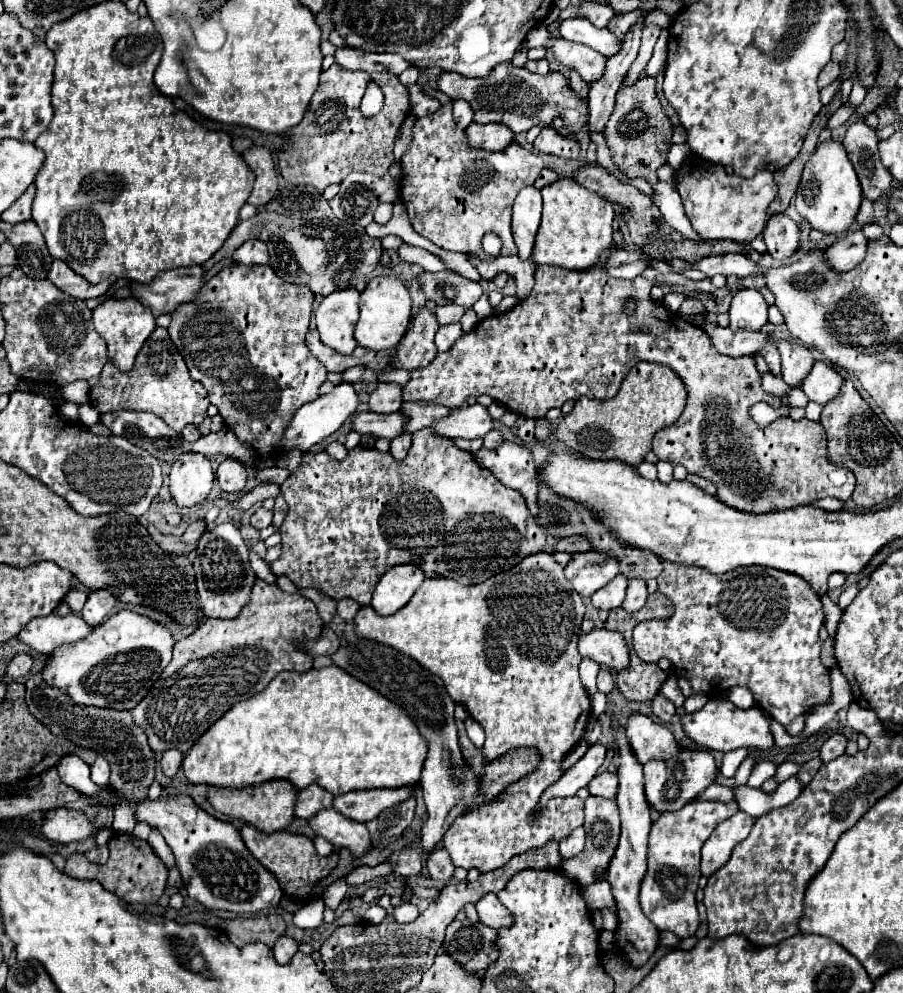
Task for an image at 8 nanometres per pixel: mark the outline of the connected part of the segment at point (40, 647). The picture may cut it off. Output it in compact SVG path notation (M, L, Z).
M52 613L50 617L36 617L28 621L16 639L38 653L50 655L54 649L58 649L58 645L74 645L74 641L80 641L90 633L92 627L86 625L80 615L58 617Z

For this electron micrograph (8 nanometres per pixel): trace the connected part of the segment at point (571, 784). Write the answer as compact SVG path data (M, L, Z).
M594 743L576 765L572 765L556 783L552 783L542 793L542 797L538 801L538 809L530 817L536 819L538 813L546 807L546 803L554 797L574 797L580 787L586 787L592 781L592 777L596 775L598 767L604 761L604 757L606 757L606 747L602 743Z

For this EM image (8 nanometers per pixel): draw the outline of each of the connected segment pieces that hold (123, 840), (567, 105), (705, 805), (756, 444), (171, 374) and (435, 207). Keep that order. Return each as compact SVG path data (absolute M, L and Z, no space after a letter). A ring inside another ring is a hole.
M114 835L110 845L110 859L104 865L92 865L84 855L76 853L68 859L64 873L74 879L96 879L102 887L106 887L110 893L118 895L126 903L146 903L152 905L160 899L166 887L168 869L160 861L160 857L152 851L152 847L146 841L136 839L134 835Z
M502 63L498 65L486 79L468 79L462 77L458 73L442 73L438 77L438 89L442 93L446 93L452 99L464 99L472 105L474 109L474 121L476 123L504 123L506 127L510 127L512 131L528 131L532 127L550 127L554 123L554 119L562 119L566 131L582 131L582 127L586 127L588 123L588 101L582 99L570 85L570 79L566 79L564 73L560 71L550 71L548 75L534 75L524 67L514 67L512 63Z
M736 801L686 803L678 813L660 813L658 821L652 823L648 837L648 869L642 879L640 905L658 931L672 931L680 939L696 933L700 919L694 893L700 879L700 849L716 825L730 819L736 811Z
M610 249L604 251L600 261L586 271L538 265L534 273L536 285L526 299L522 299L512 311L494 313L478 321L478 325L470 333L464 333L448 351L436 353L434 361L426 365L426 369L412 369L410 381L402 387L402 399L410 403L438 403L454 411L462 407L468 401L468 397L490 395L506 409L528 419L538 419L544 417L552 407L562 407L566 401L578 399L582 395L592 399L612 399L618 393L626 373L636 363L662 363L674 369L684 381L688 391L688 403L678 421L660 429L654 435L652 451L660 461L684 465L688 473L696 473L700 477L710 479L718 487L720 501L734 509L750 513L810 505L814 499L822 497L848 501L856 483L854 473L826 459L826 433L822 425L810 419L792 421L790 417L778 417L766 429L758 429L752 417L748 415L748 409L760 401L760 395L774 409L780 409L780 399L776 395L762 393L760 373L754 365L754 359L734 359L720 355L702 329L684 321L682 317L676 317L662 303L650 301L652 281L644 277L634 277L628 281L608 277L602 271L608 255ZM628 297L634 297L638 301L638 309L630 317L622 309ZM728 457L740 457L740 465L744 465L744 469L728 471ZM740 473L742 481L734 485L732 481L740 479Z
M156 327L154 333L146 339L130 373L122 373L112 363L108 363L102 369L98 383L90 389L88 397L90 397L90 405L100 413L112 409L150 411L162 417L166 425L176 431L182 431L188 423L200 425L208 417L206 409L210 405L204 387L190 377L182 355L178 353L176 345L170 341L168 329L164 327Z
M453 101L444 103L438 111L430 113L430 117L422 117L414 125L414 139L408 151L402 155L402 183L400 183L400 199L406 205L408 217L412 221L414 231L418 231L422 237L430 239L432 243L440 245L448 251L460 251L460 253L472 253L482 263L492 263L498 257L488 255L482 251L480 241L488 231L494 231L502 239L502 251L500 257L506 255L518 255L518 247L510 233L510 217L512 217L512 203L518 191L526 185L532 185L540 171L544 169L542 157L526 151L518 141L512 141L506 149L488 153L472 147L464 133L458 128L452 117Z

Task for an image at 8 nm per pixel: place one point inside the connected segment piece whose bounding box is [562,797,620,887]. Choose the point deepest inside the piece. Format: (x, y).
(602, 823)

